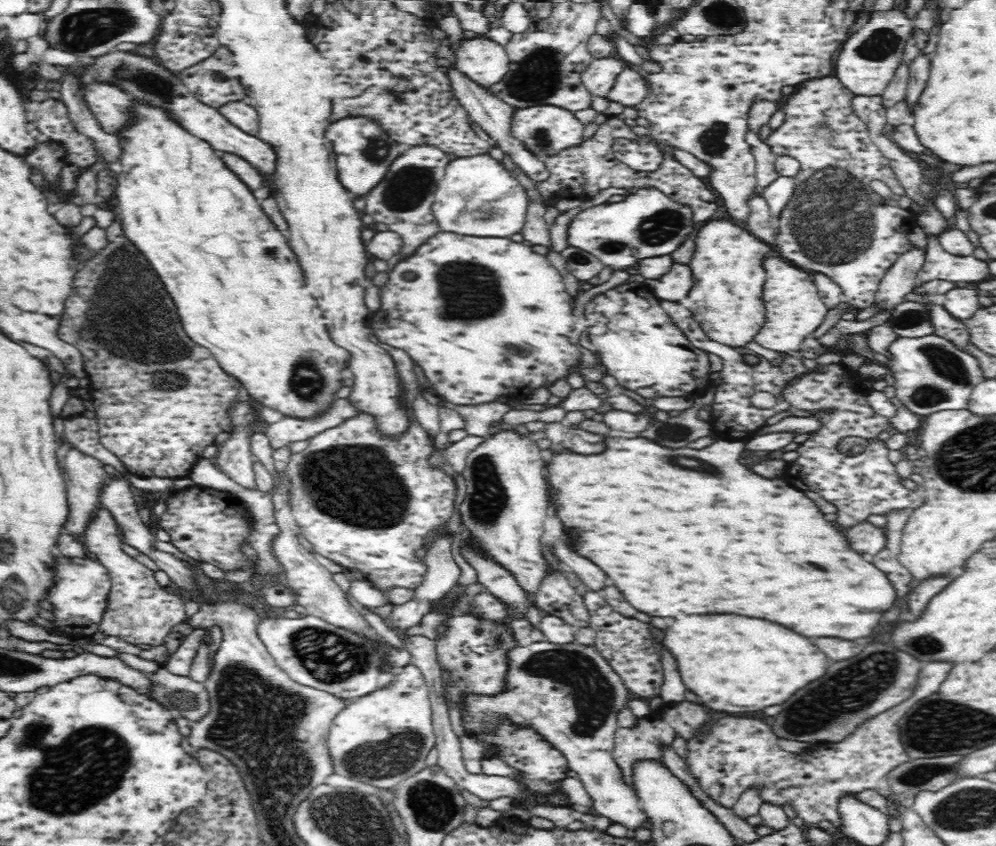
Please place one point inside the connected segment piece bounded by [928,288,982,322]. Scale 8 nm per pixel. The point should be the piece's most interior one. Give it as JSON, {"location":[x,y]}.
{"location":[962,303]}

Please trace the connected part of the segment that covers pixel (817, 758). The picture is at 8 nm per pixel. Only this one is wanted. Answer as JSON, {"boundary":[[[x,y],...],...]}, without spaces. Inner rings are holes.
{"boundary":[[[930,662],[922,666],[913,686],[910,700],[904,700],[896,708],[864,720],[852,734],[838,742],[813,743],[806,752],[784,752],[778,746],[778,738],[766,724],[752,718],[720,718],[712,720],[710,728],[685,739],[685,768],[693,776],[700,790],[713,802],[724,808],[732,808],[744,791],[755,788],[762,802],[774,806],[790,806],[792,812],[806,824],[827,820],[840,828],[838,797],[842,793],[857,793],[876,789],[883,778],[896,766],[909,762],[911,757],[901,743],[897,722],[916,701],[934,694],[950,663]]]}

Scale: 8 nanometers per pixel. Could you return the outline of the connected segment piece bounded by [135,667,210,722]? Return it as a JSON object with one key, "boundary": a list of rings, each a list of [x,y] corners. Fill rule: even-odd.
{"boundary":[[[165,667],[146,675],[149,687],[135,689],[136,693],[148,695],[168,711],[180,710],[180,714],[190,722],[200,720],[208,713],[210,704],[203,683],[190,676],[170,674]]]}

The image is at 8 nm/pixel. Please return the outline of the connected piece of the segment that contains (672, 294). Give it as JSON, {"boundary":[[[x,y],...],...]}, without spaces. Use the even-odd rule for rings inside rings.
{"boundary":[[[674,264],[674,268],[662,278],[646,280],[646,286],[650,292],[654,292],[654,298],[658,300],[680,302],[692,290],[692,274],[688,268]]]}

